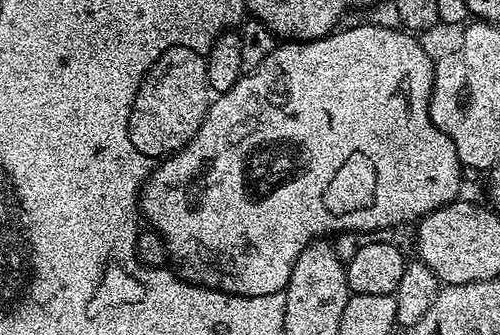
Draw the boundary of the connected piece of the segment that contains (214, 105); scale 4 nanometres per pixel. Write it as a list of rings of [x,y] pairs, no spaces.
[[[391,24],[370,25],[371,26],[355,26],[352,30],[339,28],[323,38],[314,38],[312,42],[287,40],[282,44],[276,45],[275,50],[269,52],[269,56],[265,56],[265,60],[261,60],[261,64],[257,64],[255,70],[246,71],[243,77],[237,80],[237,84],[233,84],[233,88],[229,88],[229,92],[218,95],[218,97],[212,101],[211,106],[207,110],[205,120],[201,124],[201,128],[197,128],[197,132],[193,136],[193,140],[190,144],[182,146],[176,154],[162,159],[162,161],[152,169],[151,175],[147,178],[147,183],[143,186],[140,193],[141,214],[145,219],[146,225],[150,227],[150,229],[156,230],[156,232],[163,237],[163,243],[167,246],[170,265],[174,267],[184,283],[191,282],[195,286],[207,286],[210,290],[220,290],[226,294],[236,294],[237,296],[269,296],[270,294],[281,294],[286,291],[287,285],[289,284],[289,276],[297,264],[297,256],[301,256],[301,252],[310,242],[323,240],[328,236],[338,236],[344,232],[387,230],[390,226],[401,225],[402,222],[412,221],[411,223],[414,223],[416,220],[426,216],[426,214],[431,214],[437,208],[447,206],[460,197],[459,185],[463,182],[465,167],[457,156],[457,148],[453,148],[453,140],[449,140],[449,136],[445,136],[445,132],[441,132],[441,128],[437,128],[429,116],[429,100],[431,99],[433,76],[435,75],[435,64],[432,55],[427,55],[426,48],[415,39],[418,37],[416,37],[414,33],[408,32],[402,28],[396,28]]]

